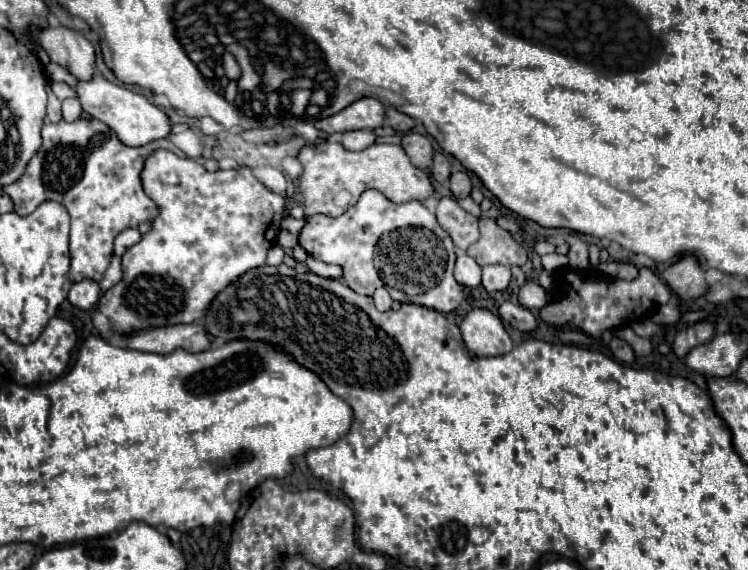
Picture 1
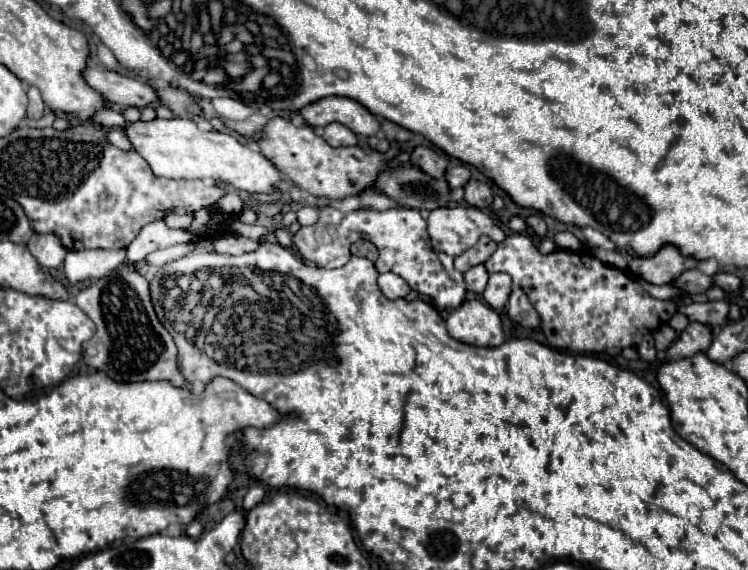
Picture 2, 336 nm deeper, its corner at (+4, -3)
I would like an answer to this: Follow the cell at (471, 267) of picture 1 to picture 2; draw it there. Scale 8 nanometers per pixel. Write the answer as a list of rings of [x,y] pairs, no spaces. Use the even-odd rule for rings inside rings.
[[[483,264],[473,266],[471,270],[467,270],[467,272],[465,272],[465,282],[467,282],[469,290],[473,290],[473,292],[477,292],[477,294],[481,294],[481,292],[485,290],[487,280],[489,280],[489,272],[485,270],[485,266],[483,266]]]

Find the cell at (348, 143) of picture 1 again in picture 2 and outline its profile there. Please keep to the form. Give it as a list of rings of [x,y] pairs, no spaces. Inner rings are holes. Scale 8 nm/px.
[[[331,122],[323,128],[321,136],[325,138],[325,142],[329,146],[355,146],[357,144],[357,136],[347,130],[347,126],[339,124],[339,122]]]

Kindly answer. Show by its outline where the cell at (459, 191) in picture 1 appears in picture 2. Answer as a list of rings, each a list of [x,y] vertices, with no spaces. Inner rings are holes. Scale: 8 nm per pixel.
[[[471,180],[465,186],[465,200],[467,200],[469,206],[479,208],[479,210],[485,210],[485,208],[491,208],[493,194],[491,194],[491,188],[485,182]]]

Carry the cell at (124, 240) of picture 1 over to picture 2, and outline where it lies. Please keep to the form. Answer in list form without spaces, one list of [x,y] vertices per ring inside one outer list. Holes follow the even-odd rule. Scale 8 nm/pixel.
[[[155,220],[155,222],[149,222],[147,226],[143,226],[141,232],[137,234],[137,238],[127,246],[127,260],[135,264],[153,250],[167,248],[167,246],[181,244],[181,242],[193,242],[195,238],[197,238],[197,232],[173,230],[163,220]]]

